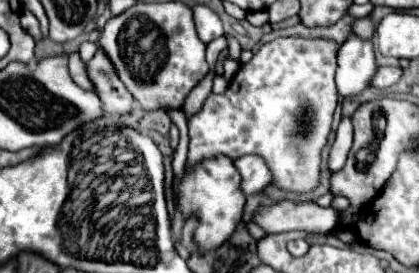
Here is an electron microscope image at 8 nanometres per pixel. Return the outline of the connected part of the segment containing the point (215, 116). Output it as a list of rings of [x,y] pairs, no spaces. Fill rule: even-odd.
[[[278,37],[262,45],[248,63],[242,63],[224,95],[210,95],[200,113],[188,121],[190,151],[188,169],[202,159],[228,155],[231,159],[242,155],[262,155],[274,173],[274,183],[292,191],[312,191],[320,177],[320,151],[328,141],[330,119],[338,105],[338,91],[334,83],[336,55],[340,45],[334,39],[300,39]]]

